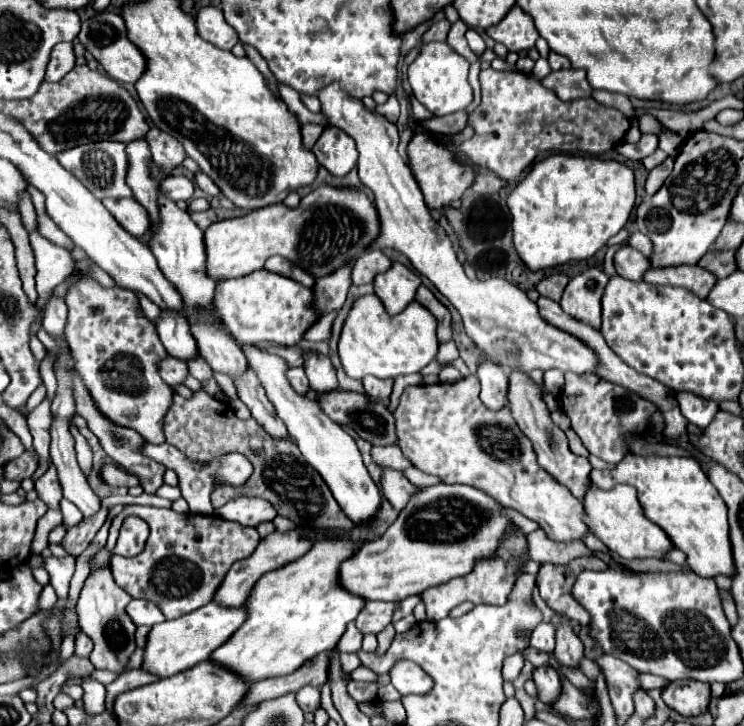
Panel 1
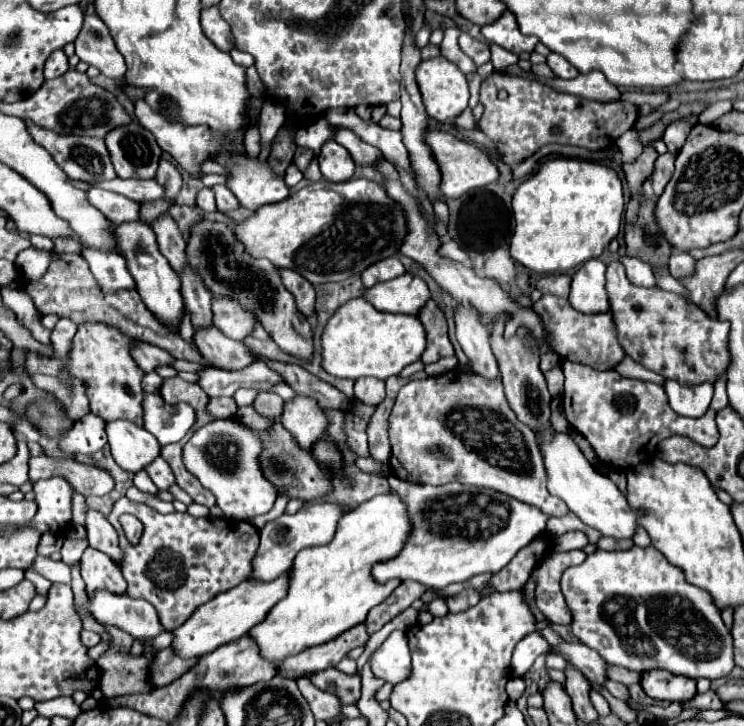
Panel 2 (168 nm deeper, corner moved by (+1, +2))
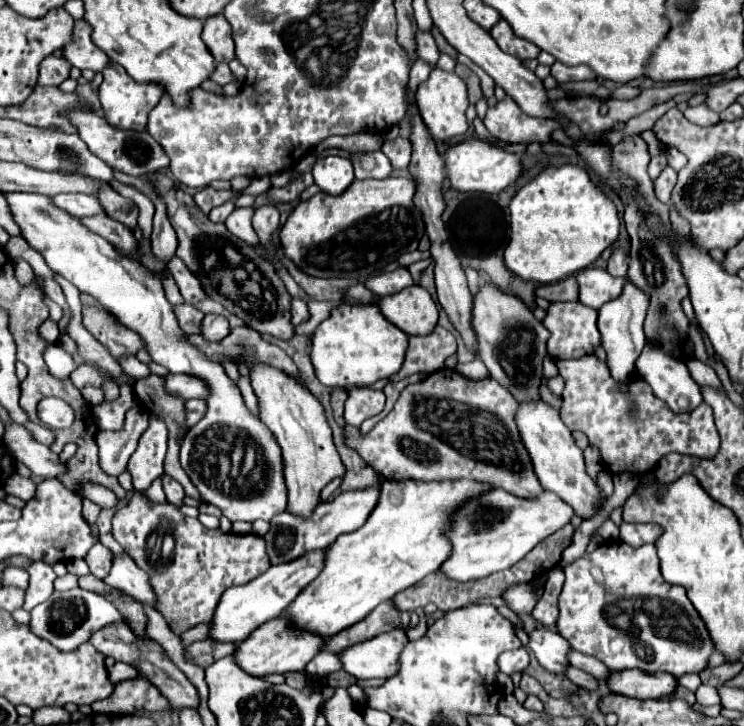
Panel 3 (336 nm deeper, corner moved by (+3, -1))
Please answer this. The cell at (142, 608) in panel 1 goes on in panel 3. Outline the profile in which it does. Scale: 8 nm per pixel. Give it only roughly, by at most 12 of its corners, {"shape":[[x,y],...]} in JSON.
{"shape":[[77,586],[31,610],[33,634],[73,652],[123,620],[113,604]]}

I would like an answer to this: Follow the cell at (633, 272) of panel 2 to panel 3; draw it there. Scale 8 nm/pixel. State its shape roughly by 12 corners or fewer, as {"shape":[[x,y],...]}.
{"shape":[[627,282],[599,308],[607,366],[619,384],[637,378],[649,296]]}

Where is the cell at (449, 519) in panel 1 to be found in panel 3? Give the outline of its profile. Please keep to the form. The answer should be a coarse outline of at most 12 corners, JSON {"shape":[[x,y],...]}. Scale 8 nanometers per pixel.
{"shape":[[501,488],[467,502],[441,572],[459,582],[507,570],[569,524],[553,492]]}

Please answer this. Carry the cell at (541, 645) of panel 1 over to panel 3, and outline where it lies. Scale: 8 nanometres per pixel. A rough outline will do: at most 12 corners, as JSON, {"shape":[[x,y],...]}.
{"shape":[[525,648],[505,652],[497,658],[501,672],[509,676],[529,666]]}

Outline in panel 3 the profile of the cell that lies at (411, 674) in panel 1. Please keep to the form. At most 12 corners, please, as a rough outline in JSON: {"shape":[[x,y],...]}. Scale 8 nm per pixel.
{"shape":[[397,628],[337,654],[355,680],[397,672],[407,634]]}

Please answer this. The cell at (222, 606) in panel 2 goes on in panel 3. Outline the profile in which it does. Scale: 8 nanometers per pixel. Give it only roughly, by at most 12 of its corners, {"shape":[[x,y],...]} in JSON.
{"shape":[[325,548],[275,564],[221,596],[209,638],[241,642],[281,616]]}

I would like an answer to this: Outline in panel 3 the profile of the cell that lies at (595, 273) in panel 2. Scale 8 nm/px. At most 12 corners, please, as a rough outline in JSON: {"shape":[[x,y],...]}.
{"shape":[[589,268],[577,274],[579,302],[599,310],[627,278]]}

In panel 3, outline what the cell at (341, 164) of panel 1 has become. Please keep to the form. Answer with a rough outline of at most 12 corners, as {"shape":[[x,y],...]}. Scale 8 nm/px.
{"shape":[[327,156],[313,166],[315,184],[339,196],[355,180],[353,164]]}

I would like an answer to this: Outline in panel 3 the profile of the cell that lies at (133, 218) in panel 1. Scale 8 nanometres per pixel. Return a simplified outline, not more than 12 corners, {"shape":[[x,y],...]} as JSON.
{"shape":[[57,194],[53,206],[77,218],[103,212],[89,194]]}

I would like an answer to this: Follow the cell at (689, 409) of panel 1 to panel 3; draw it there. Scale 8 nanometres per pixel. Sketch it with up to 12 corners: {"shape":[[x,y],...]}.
{"shape":[[647,344],[637,372],[673,412],[703,398],[683,362]]}

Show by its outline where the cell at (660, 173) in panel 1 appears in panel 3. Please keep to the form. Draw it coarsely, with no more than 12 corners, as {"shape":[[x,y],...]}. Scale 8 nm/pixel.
{"shape":[[671,166],[653,182],[657,200],[671,202],[677,172]]}

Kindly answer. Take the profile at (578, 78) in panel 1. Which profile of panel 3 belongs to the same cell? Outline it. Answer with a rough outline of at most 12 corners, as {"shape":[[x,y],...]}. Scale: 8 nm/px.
{"shape":[[627,84],[613,90],[619,100],[633,100],[641,94],[641,88]]}

